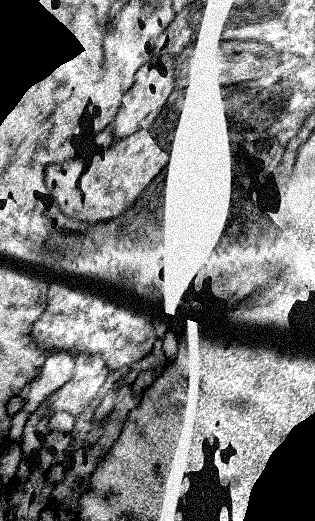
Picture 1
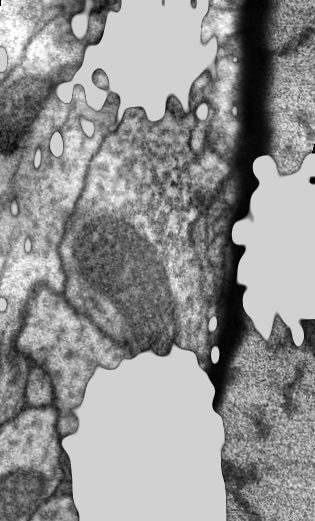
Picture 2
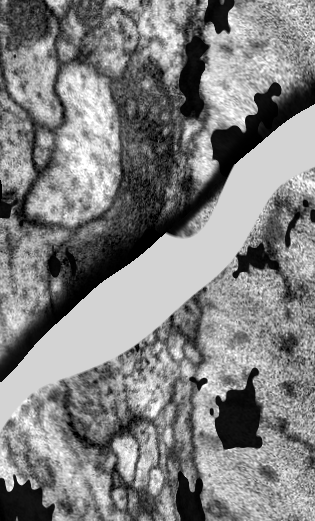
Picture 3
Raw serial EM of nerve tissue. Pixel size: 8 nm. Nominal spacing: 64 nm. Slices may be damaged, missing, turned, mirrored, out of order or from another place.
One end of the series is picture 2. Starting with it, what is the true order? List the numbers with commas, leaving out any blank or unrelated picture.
2, 3, 1

